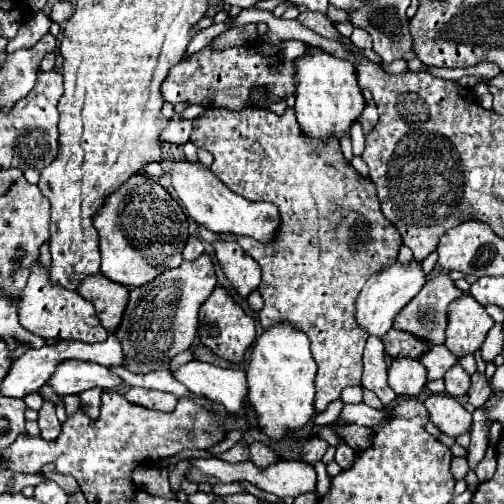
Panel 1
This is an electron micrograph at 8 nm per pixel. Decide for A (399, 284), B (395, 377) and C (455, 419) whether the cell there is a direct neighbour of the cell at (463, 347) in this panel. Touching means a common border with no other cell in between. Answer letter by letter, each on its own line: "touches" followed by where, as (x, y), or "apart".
A: apart
B: apart
C: apart

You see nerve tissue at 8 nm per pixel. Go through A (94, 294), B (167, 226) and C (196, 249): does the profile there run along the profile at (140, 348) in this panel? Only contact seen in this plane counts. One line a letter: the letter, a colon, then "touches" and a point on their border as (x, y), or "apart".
A: touches (122, 312)
B: touches (157, 276)
C: touches (195, 258)

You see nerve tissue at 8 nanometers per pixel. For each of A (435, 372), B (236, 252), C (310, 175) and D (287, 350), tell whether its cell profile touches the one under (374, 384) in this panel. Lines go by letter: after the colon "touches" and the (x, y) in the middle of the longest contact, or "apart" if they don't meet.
A: apart
B: apart
C: touches (362, 360)
D: apart

